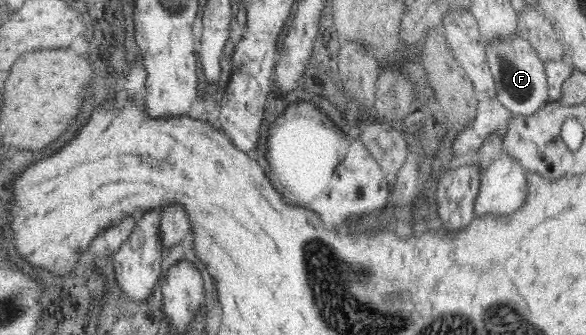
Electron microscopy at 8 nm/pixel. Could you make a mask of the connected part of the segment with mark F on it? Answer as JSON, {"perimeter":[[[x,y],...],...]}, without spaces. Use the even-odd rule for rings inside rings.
{"perimeter":[[[514,34],[514,40],[494,40],[494,46],[486,48],[488,64],[494,74],[496,100],[508,109],[514,116],[534,115],[550,102],[548,94],[548,79],[544,71],[544,63],[538,57],[532,45],[519,35]]]}

